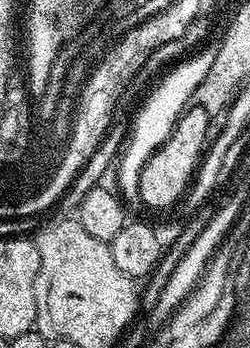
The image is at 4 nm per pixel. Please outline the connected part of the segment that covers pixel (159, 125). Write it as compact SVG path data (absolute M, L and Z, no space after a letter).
M219 42L212 43L198 52L194 57L180 62L174 69L170 70L155 87L154 91L149 95L144 105L139 109L133 123L132 129L126 135L126 142L119 156L116 170L118 169L118 185L117 190L121 196L121 200L129 207L141 206L139 195L139 181L141 171L145 166L146 159L152 153L143 135L161 135L161 140L167 140L170 134L175 130L176 124L179 122L178 117L187 108L190 97L194 93L196 87L202 83L204 77L210 72L210 68L216 58L219 49Z

